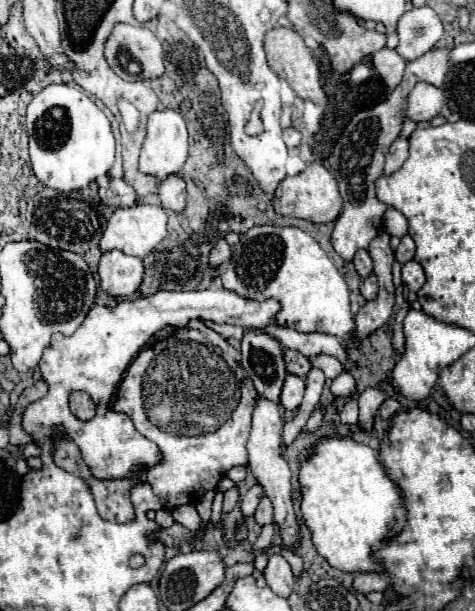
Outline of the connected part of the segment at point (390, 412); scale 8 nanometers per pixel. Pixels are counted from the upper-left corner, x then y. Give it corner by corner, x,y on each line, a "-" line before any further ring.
387,399
387,401
381,405
379,415
381,415
383,419
391,419
399,409
401,409
401,403
399,403
397,399

